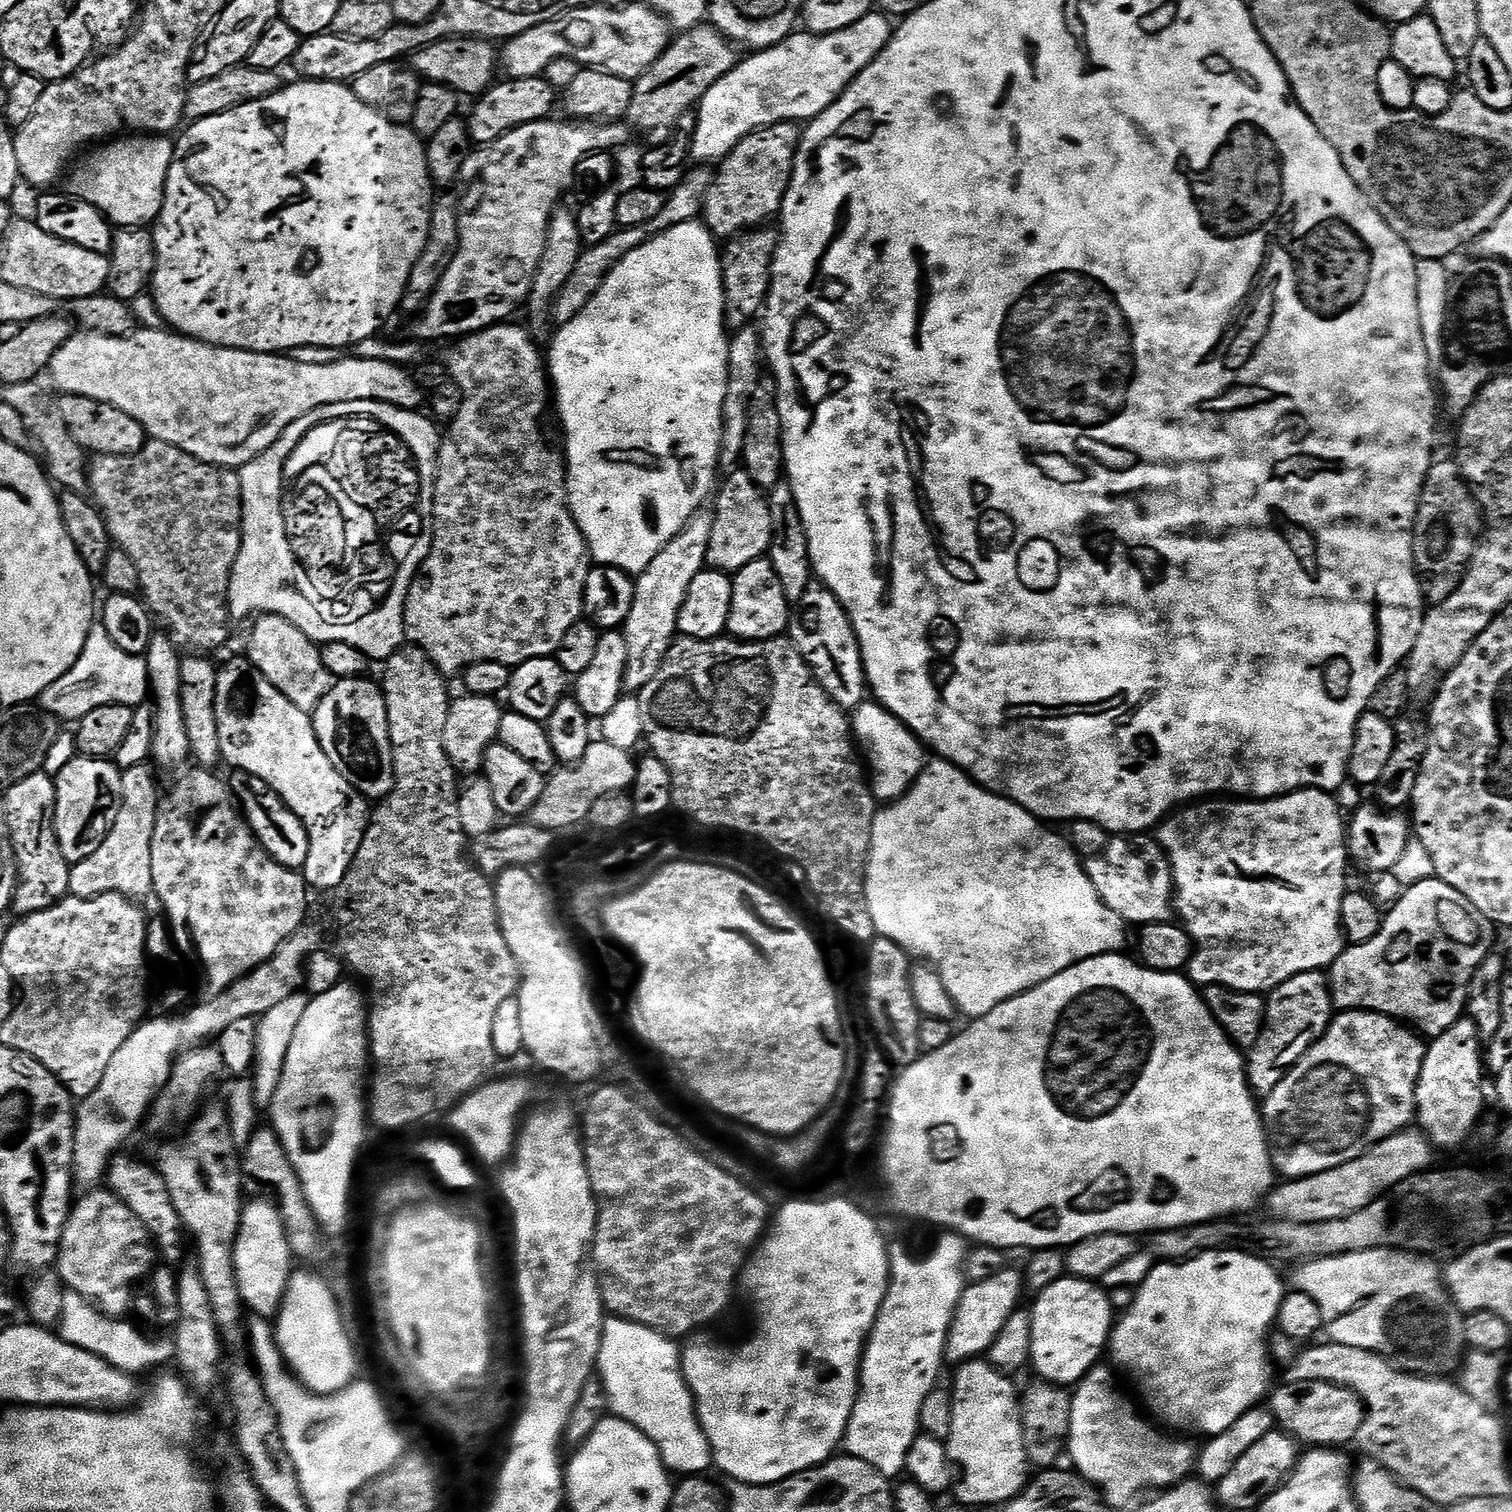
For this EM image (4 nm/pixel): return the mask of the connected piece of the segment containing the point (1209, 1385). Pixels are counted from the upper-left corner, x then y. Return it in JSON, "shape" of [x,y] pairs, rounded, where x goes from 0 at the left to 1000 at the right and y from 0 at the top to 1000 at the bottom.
{"shape":[[[806,827],[805,828],[794,828],[793,831],[789,831],[782,835],[767,835],[762,839],[762,842],[754,849],[751,853],[747,863],[743,868],[743,870],[737,874],[734,884],[734,897],[738,899],[739,905],[744,905],[749,909],[750,915],[754,917],[754,921],[757,923],[758,928],[762,931],[763,937],[768,937],[772,942],[776,942],[778,944],[786,944],[788,947],[794,947],[796,951],[801,951],[808,948],[808,946],[813,946],[821,935],[824,935],[828,931],[834,928],[833,926],[839,923],[840,915],[839,912],[841,910],[841,905],[839,903],[840,900],[840,883],[839,880],[842,880],[844,876],[844,870],[848,864],[851,856],[851,849],[847,847],[847,844],[843,841],[842,837],[839,834],[827,831],[823,828],[817,828],[816,827]]]}

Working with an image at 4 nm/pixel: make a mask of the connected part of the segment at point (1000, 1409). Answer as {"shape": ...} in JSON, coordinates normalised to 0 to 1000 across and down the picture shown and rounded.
{"shape":[[[651,898],[640,900],[634,903],[632,907],[632,913],[628,915],[631,927],[631,943],[628,943],[626,953],[627,964],[631,972],[629,989],[632,989],[636,994],[644,995],[648,999],[653,998],[655,995],[665,995],[673,989],[681,978],[681,969],[676,951],[673,918],[672,921],[670,913]]]}

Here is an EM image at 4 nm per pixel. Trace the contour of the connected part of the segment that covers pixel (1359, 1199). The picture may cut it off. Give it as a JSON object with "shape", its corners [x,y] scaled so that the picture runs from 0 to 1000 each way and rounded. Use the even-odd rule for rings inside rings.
{"shape":[[[932,745],[929,746],[926,749],[922,749],[919,753],[917,753],[914,755],[911,755],[908,759],[905,762],[901,763],[897,767],[894,767],[890,769],[888,771],[882,771],[882,774],[874,774],[874,776],[869,776],[868,778],[860,778],[859,779],[852,779],[849,782],[849,783],[845,782],[842,785],[841,788],[839,789],[837,792],[837,797],[840,801],[841,806],[842,807],[853,807],[853,808],[881,808],[882,806],[890,806],[890,803],[896,803],[896,800],[901,800],[901,798],[906,798],[906,795],[913,793],[920,786],[923,786],[928,784],[929,782],[934,780],[935,778],[938,778],[940,775],[944,775],[948,772],[947,770],[947,762],[948,763],[948,757],[941,749],[939,748],[938,745]]]}

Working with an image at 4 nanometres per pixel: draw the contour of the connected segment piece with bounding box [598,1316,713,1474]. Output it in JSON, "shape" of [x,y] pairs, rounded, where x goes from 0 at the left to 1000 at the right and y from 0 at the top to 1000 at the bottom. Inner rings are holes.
{"shape":[[[411,870],[400,872],[399,882],[397,884],[397,896],[396,897],[396,911],[399,915],[399,922],[402,925],[402,931],[405,937],[419,942],[427,951],[434,955],[440,971],[445,974],[466,975],[472,970],[471,960],[467,948],[463,944],[460,937],[460,928],[458,927],[458,921],[452,913],[452,907],[450,905],[450,892],[447,892],[446,886],[433,881],[432,878],[425,877],[419,873],[412,873]]]}

